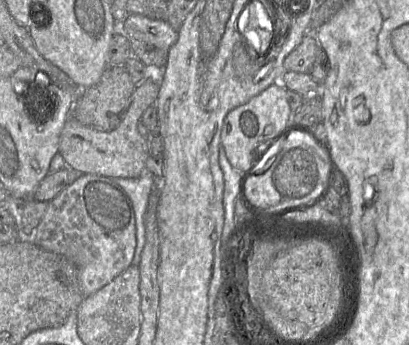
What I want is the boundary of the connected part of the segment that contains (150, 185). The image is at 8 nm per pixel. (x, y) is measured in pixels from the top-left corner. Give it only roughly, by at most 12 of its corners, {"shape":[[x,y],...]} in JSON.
{"shape":[[147,171],[114,180],[126,192],[136,217],[132,264],[139,267],[146,241],[144,218],[157,180]]}

